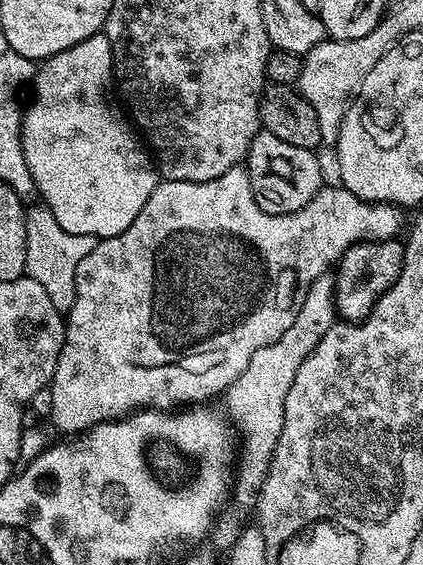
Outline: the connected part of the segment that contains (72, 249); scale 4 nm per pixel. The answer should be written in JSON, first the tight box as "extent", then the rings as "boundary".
{"extent":[25,204,98,316],"boundary":[[[43,204],[30,205],[25,212],[27,224],[27,260],[25,274],[39,280],[43,288],[47,288],[47,296],[51,296],[51,304],[62,316],[68,315],[75,300],[75,268],[79,268],[79,260],[95,248],[98,239],[92,234],[76,234],[59,228],[59,220]]]}

